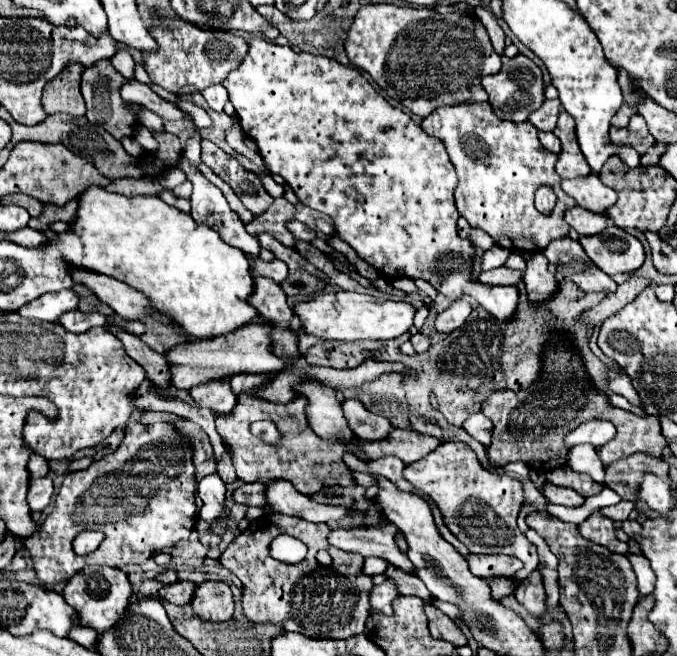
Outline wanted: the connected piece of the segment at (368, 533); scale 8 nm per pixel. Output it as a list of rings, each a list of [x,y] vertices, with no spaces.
[[[392,524],[382,526],[378,530],[370,530],[370,528],[340,530],[338,528],[328,534],[328,542],[340,550],[360,554],[362,558],[378,556],[382,560],[388,560],[392,566],[414,574],[414,566],[412,562],[408,562],[408,556],[402,554],[400,548],[396,546],[394,534],[396,534],[396,526]]]

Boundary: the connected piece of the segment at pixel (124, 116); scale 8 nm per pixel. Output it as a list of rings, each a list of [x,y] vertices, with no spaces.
[[[110,60],[96,62],[96,66],[86,68],[82,74],[82,96],[86,100],[88,122],[104,126],[104,130],[108,130],[116,140],[122,136],[132,136],[132,126],[136,124],[136,118],[124,108],[124,100],[120,98],[120,88],[124,82],[126,78],[114,70]]]

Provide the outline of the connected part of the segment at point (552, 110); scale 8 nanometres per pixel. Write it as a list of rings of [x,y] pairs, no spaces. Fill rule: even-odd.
[[[558,98],[556,100],[544,100],[544,106],[540,106],[540,110],[536,110],[536,112],[532,112],[528,120],[540,130],[552,132],[556,128],[560,110],[562,110],[562,104]]]

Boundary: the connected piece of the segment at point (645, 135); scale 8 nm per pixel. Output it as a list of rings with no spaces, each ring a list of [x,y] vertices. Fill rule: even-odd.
[[[634,114],[628,122],[628,126],[624,128],[610,128],[610,140],[614,146],[632,146],[640,156],[646,154],[646,150],[650,146],[654,146],[654,138],[648,132],[648,126],[644,122],[644,118],[640,118],[638,114]]]

